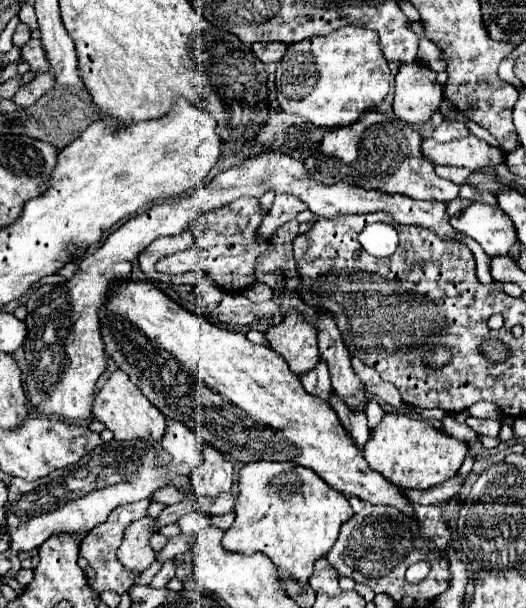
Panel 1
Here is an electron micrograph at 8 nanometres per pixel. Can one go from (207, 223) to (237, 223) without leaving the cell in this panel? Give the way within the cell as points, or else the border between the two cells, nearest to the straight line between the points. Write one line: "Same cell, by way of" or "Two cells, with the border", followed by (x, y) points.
Same cell, by way of (222, 223)

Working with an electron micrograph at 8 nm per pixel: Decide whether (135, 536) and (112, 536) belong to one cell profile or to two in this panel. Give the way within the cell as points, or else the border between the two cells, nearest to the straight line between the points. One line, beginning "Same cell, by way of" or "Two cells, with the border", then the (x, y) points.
Two cells, with the border (141, 573), (133, 573), (133, 571), (128, 570), (118, 560), (117, 551), (122, 545), (122, 540), (128, 526), (132, 522), (145, 518), (147, 515)

